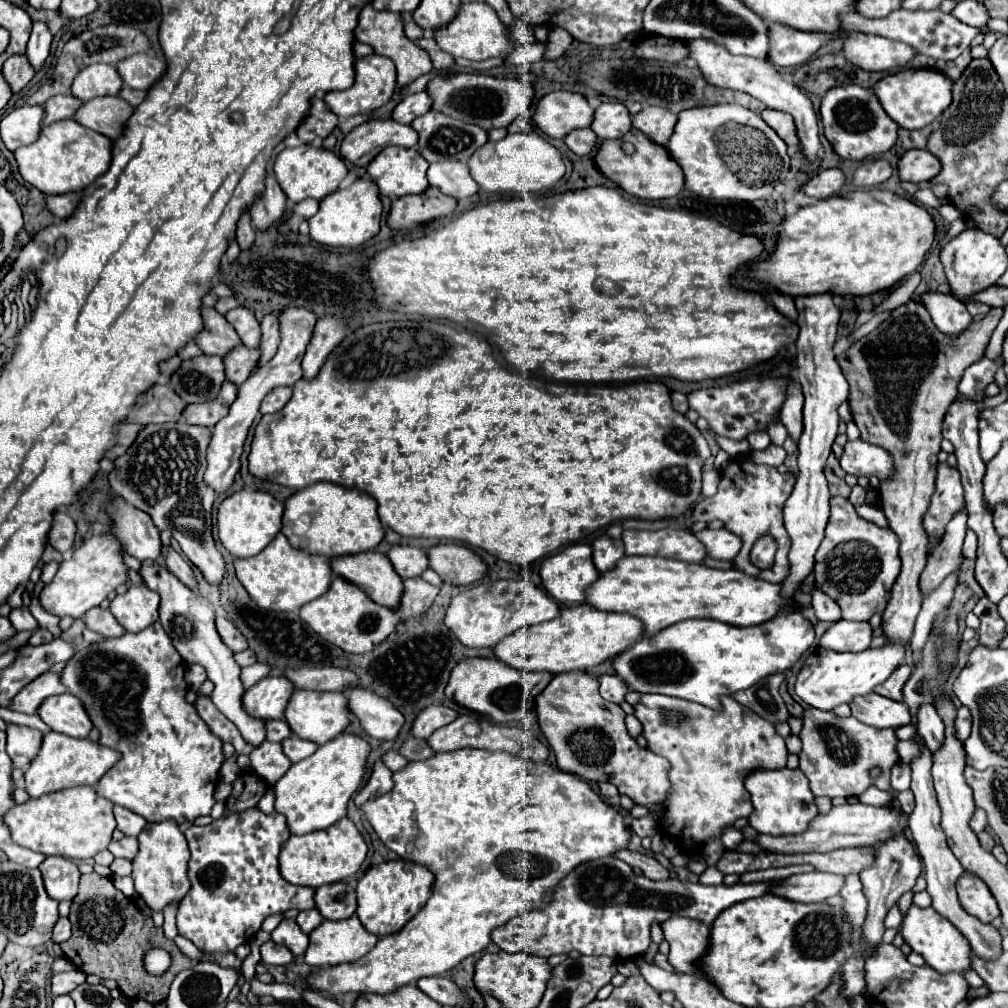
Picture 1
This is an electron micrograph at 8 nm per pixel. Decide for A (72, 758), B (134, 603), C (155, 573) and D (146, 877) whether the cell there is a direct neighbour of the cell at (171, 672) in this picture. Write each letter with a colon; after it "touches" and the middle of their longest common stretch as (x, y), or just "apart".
A: touches (113, 764)
B: touches (143, 629)
C: touches (172, 643)
D: touches (164, 821)

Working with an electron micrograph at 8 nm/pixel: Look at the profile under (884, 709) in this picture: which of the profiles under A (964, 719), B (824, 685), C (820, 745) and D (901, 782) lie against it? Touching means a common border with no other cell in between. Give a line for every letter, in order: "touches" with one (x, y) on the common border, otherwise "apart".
A: apart
B: touches (860, 694)
C: touches (871, 725)
D: apart

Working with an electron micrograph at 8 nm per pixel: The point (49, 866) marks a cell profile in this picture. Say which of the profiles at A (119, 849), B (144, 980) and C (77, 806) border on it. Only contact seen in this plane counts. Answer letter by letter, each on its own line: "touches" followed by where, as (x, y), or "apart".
A: apart
B: touches (78, 887)
C: touches (63, 857)

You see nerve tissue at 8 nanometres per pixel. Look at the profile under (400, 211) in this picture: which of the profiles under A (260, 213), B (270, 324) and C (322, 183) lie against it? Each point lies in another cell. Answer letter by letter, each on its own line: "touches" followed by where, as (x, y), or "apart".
A: apart
B: apart
C: apart

